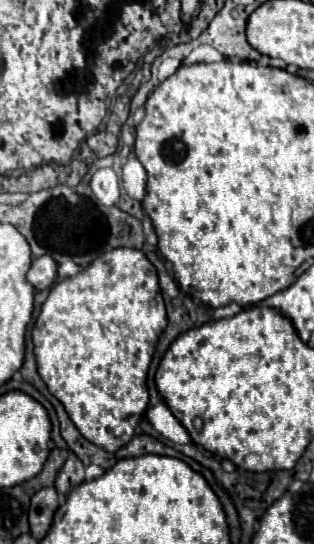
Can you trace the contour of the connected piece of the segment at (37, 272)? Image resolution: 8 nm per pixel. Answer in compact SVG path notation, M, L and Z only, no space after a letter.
M40 256L32 262L32 268L26 274L26 280L36 288L36 290L46 290L56 282L58 274L58 264L52 260L52 256Z

